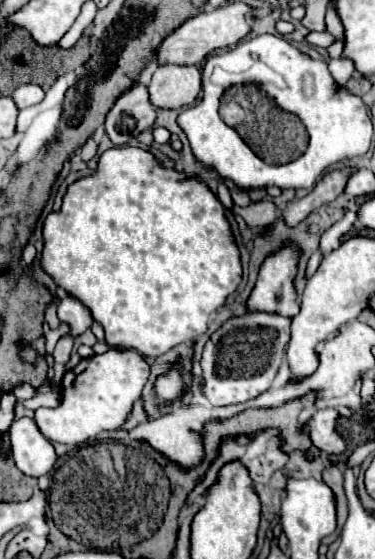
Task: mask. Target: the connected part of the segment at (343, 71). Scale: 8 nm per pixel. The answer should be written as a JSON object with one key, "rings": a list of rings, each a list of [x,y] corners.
{"rings":[[[335,58],[329,62],[329,72],[339,84],[345,84],[353,76],[355,64],[351,58]]]}

